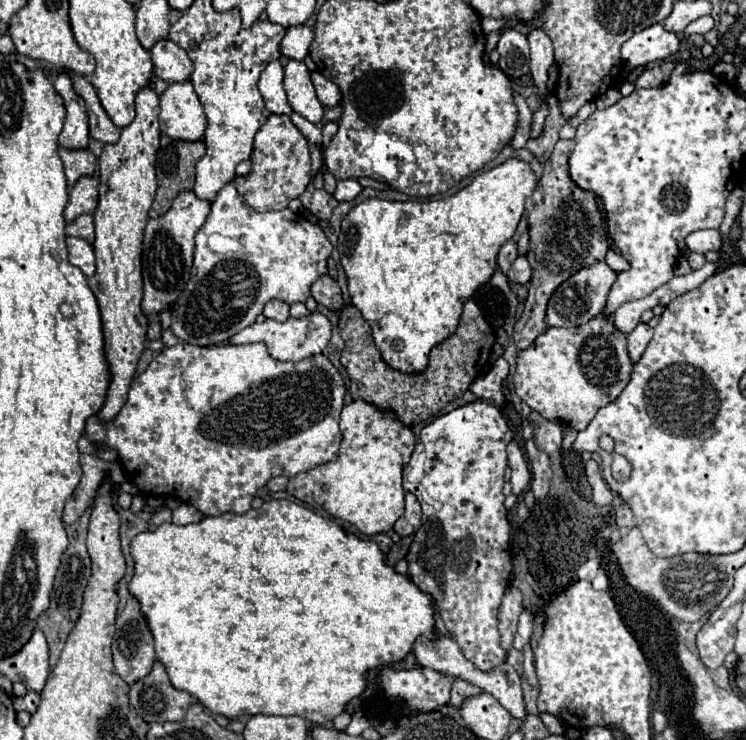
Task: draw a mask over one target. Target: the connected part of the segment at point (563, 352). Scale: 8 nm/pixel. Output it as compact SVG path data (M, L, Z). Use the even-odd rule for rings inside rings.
M604 314L592 318L584 326L576 328L548 328L546 334L538 336L536 342L518 354L518 366L514 374L516 394L536 412L548 420L560 420L572 428L586 430L602 406L608 406L620 396L620 392L630 382L630 356L626 350L626 334L620 332Z

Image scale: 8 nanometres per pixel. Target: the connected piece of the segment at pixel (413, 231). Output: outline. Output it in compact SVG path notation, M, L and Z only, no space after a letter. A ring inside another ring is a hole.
M512 158L496 168L480 172L454 196L408 202L372 198L354 206L346 214L342 220L342 234L338 236L338 254L348 278L350 302L372 326L374 344L390 368L404 374L424 372L430 350L456 332L464 300L472 298L474 292L496 272L498 250L514 236L524 214L524 202L532 196L536 182L530 164Z

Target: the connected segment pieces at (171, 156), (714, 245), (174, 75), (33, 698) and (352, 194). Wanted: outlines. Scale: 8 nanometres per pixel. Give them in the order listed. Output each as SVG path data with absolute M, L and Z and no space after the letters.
M166 134L162 136L156 158L158 192L150 210L152 218L164 214L178 192L194 188L194 166L204 156L204 150L204 142L186 142L168 138Z
M696 230L696 232L688 234L684 238L684 242L690 252L700 252L700 254L704 254L708 250L720 250L720 246L722 246L718 230Z
M158 40L152 50L152 64L154 64L154 74L156 78L162 78L166 82L184 82L192 74L192 60L172 40Z
M28 690L26 696L22 698L14 698L14 710L20 712L20 710L26 710L26 712L34 712L38 708L38 702L40 702L40 694L34 692L34 690Z
M338 180L334 198L338 202L352 202L360 192L362 192L362 186L358 184L358 180Z

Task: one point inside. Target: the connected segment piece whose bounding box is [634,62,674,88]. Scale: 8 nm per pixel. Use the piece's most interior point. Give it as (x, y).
(652, 76)

